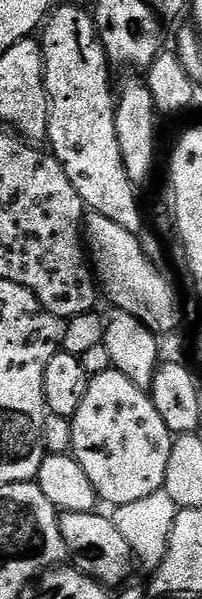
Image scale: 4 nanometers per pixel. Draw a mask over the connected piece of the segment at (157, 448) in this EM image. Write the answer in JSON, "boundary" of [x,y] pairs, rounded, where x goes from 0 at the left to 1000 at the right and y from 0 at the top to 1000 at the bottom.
{"boundary":[[[550,613],[446,631],[436,653],[416,653],[416,673],[396,673],[396,686],[347,698],[347,711],[347,756],[396,773],[396,780],[416,780],[416,793],[455,800],[455,813],[475,813],[510,838],[530,836],[550,846],[673,840],[693,833],[733,833],[733,826],[787,821],[817,811],[866,725],[842,723],[812,699],[792,699],[792,686],[772,686],[738,654],[653,639],[653,633],[634,633],[634,626],[589,616]]]}

